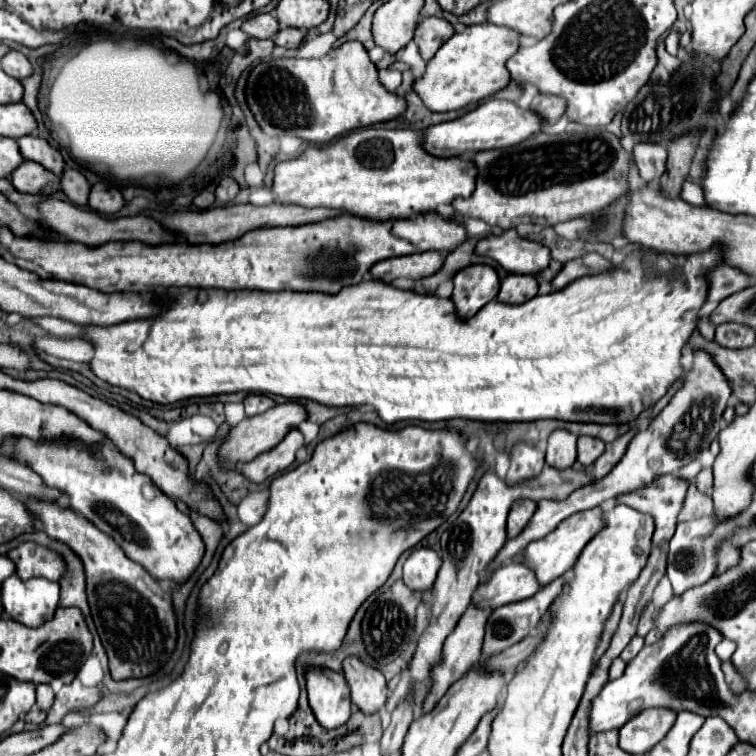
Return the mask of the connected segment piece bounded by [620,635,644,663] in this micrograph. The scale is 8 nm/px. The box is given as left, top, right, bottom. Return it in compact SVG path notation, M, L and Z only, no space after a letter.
M636 635L636 637L634 637L634 639L632 639L632 641L628 643L628 645L626 645L626 649L622 651L622 655L620 655L620 659L624 659L624 661L628 663L630 659L634 659L634 657L636 657L636 655L640 653L640 649L642 649L642 647L644 647L644 639Z

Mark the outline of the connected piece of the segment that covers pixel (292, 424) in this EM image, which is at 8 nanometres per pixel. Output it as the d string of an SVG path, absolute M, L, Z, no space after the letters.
M282 403L282 405L276 405L268 411L264 411L262 415L246 417L236 427L232 427L228 439L220 447L220 457L222 457L222 461L228 461L230 467L234 467L236 461L252 461L260 453L274 449L288 435L288 431L296 429L306 417L308 417L308 413L306 413L304 405L300 405L300 403Z

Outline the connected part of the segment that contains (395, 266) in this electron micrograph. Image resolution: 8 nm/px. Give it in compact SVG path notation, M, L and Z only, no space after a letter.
M414 253L408 257L394 257L388 261L380 261L370 269L370 273L390 283L396 277L406 277L406 279L430 277L436 271L440 271L442 265L444 265L442 253Z

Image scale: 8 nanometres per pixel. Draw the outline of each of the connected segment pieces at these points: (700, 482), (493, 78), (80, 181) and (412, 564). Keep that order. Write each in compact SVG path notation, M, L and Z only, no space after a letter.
M702 469L700 471L700 475L696 477L696 487L704 495L712 489L712 469Z
M492 23L470 25L462 33L454 33L438 53L426 63L426 73L416 79L414 91L422 97L430 111L456 111L472 103L480 103L510 83L506 61L518 51L520 35L514 29Z
M66 169L62 175L62 191L68 195L68 199L74 205L86 205L88 193L92 185L86 181L86 177L76 169Z
M432 547L414 549L404 563L404 583L410 589L426 591L434 585L442 559Z

